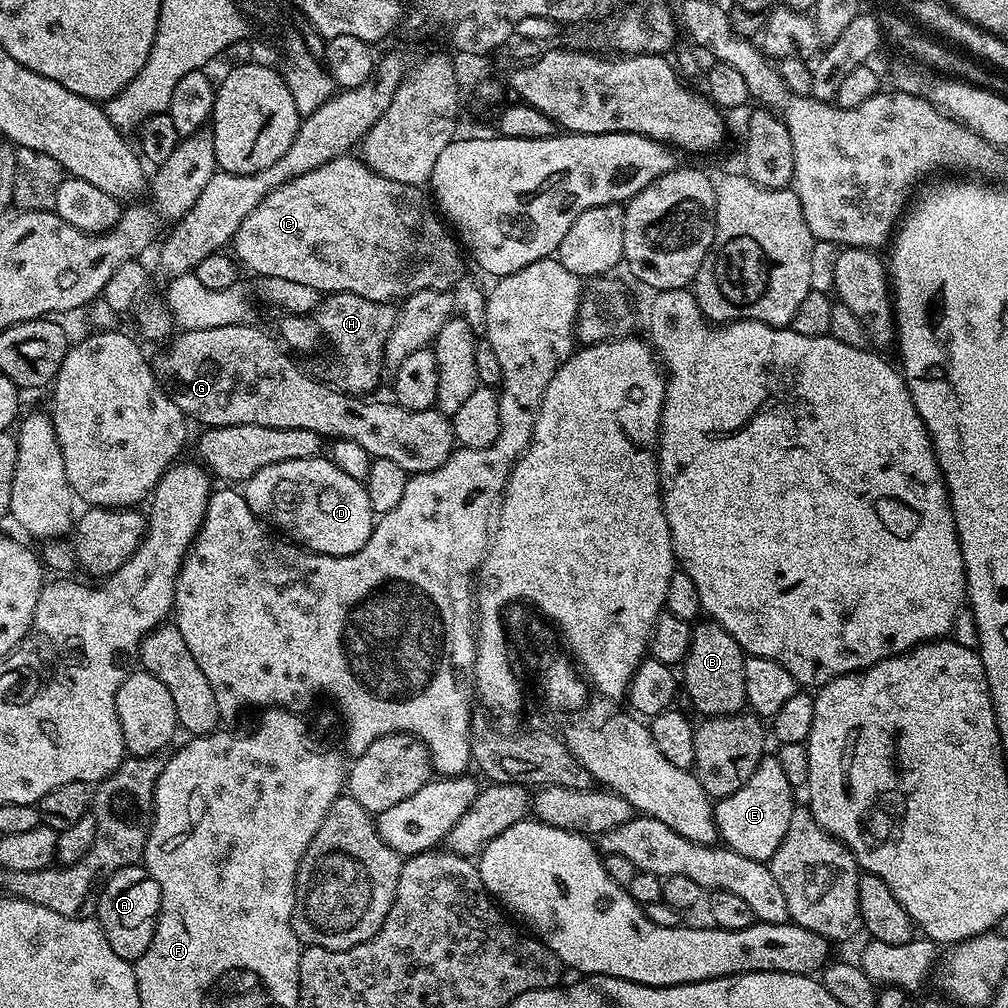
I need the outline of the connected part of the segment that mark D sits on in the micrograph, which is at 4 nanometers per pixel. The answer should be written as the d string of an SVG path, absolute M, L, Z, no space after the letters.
M323 455L266 466L250 477L243 485L242 491L244 501L248 503L255 516L259 516L261 521L267 522L273 529L281 528L289 536L285 536L289 541L295 542L307 551L316 552L319 556L354 554L362 550L362 546L366 546L372 533L374 513L363 483L338 470L336 463Z

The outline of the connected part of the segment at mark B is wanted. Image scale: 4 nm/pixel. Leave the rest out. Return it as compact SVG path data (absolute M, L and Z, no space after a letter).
M704 618L693 627L690 650L682 665L682 692L692 699L692 704L701 712L701 717L735 716L745 711L748 703L745 659L746 654L738 646L738 642L734 642L734 638L726 634L718 621Z

